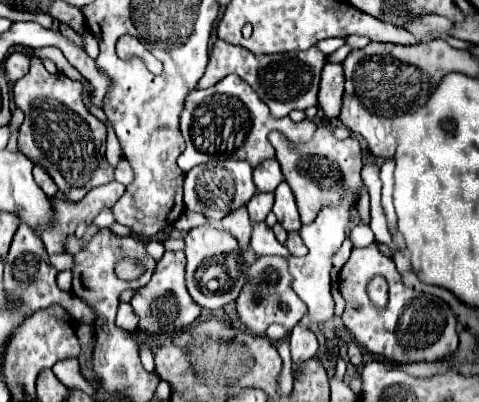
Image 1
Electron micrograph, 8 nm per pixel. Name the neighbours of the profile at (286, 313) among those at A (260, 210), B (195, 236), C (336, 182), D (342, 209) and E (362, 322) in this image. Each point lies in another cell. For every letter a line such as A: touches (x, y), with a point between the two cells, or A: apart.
A: apart
B: touches (245, 279)
C: apart
D: touches (296, 292)
E: apart

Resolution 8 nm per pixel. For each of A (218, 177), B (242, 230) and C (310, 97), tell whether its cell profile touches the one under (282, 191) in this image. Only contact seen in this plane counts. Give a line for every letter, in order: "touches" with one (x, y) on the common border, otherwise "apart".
A: apart
B: apart
C: apart

